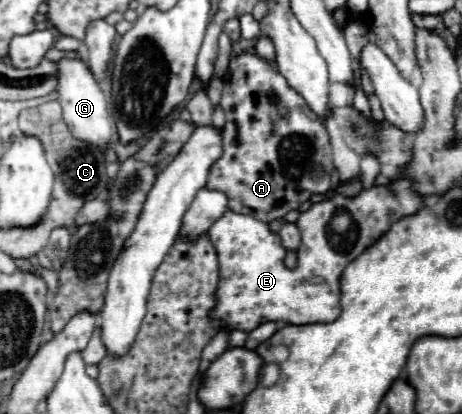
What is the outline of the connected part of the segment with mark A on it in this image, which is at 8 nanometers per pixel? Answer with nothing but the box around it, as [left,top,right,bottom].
[208,52,332,222]

